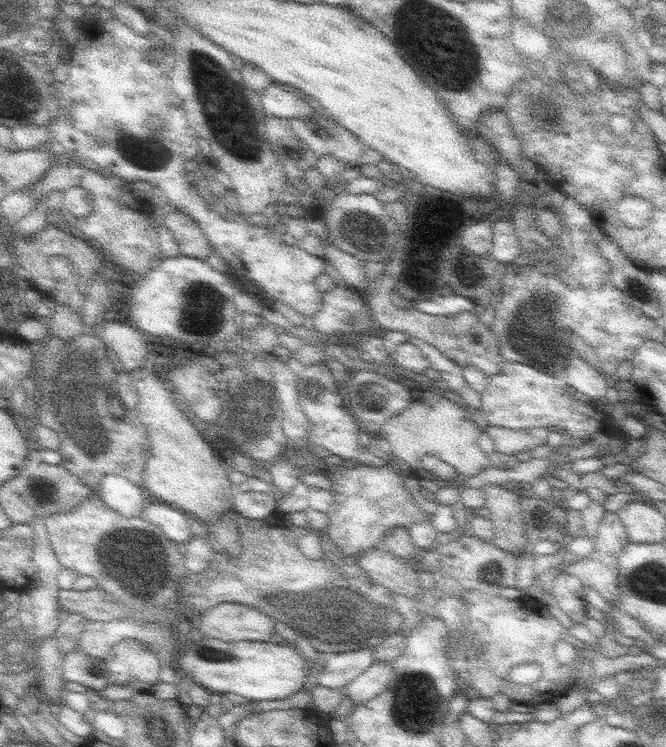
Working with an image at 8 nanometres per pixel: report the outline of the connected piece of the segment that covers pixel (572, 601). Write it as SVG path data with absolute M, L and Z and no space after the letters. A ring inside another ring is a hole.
M567 572L555 574L553 598L567 618L571 618L575 624L585 624L585 588L577 576L571 576Z

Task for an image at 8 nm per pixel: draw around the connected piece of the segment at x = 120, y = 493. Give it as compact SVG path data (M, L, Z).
M119 476L99 478L97 496L107 504L109 510L121 516L143 516L143 506L149 498L145 498L145 490L135 486L133 482Z

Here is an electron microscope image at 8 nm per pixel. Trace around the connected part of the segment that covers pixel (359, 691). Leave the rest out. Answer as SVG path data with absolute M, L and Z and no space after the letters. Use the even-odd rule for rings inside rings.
M373 662L363 674L359 674L355 680L349 682L349 686L343 688L345 696L349 696L353 706L367 704L369 700L377 698L383 690L387 690L393 676L393 662Z

